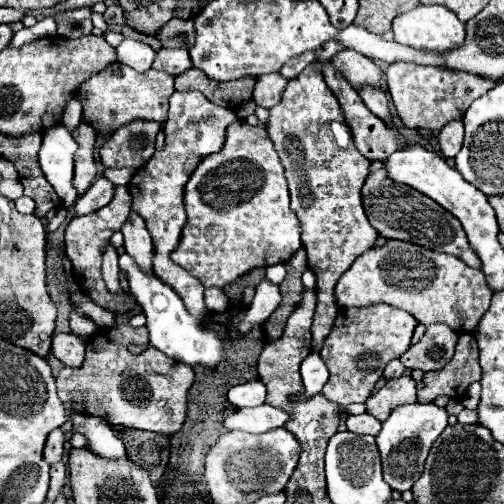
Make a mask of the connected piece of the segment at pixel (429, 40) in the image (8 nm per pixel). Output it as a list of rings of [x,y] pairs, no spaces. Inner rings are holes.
[[[420,4],[414,10],[398,14],[392,22],[392,32],[394,32],[394,40],[402,42],[404,46],[410,46],[416,50],[428,50],[428,52],[448,52],[464,44],[466,24],[458,20],[458,16],[446,6],[422,6]]]

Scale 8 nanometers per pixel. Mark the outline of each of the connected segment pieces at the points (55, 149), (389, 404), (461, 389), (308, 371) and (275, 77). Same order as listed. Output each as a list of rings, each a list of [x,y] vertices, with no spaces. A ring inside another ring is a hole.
[[[48,128],[44,132],[38,162],[46,180],[52,184],[64,206],[74,204],[74,200],[78,198],[72,186],[76,150],[78,144],[66,128]]]
[[[400,376],[388,380],[374,396],[366,400],[366,412],[370,412],[380,422],[386,420],[386,416],[400,404],[416,402],[416,382],[412,376]]]
[[[462,332],[450,364],[442,370],[424,374],[422,388],[418,390],[418,402],[432,402],[440,394],[460,400],[464,398],[468,384],[474,380],[480,380],[478,344],[472,334]]]
[[[312,350],[306,360],[302,362],[302,370],[300,370],[302,378],[304,378],[304,392],[308,396],[314,396],[322,390],[322,386],[328,380],[328,368],[324,364],[324,360],[320,358],[320,354],[316,350]]]
[[[264,74],[256,80],[256,86],[254,86],[254,102],[264,106],[264,108],[272,108],[280,102],[280,96],[286,88],[288,80],[282,76],[282,74]]]

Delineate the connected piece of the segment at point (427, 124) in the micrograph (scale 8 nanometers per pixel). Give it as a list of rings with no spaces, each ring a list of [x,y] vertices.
[[[394,62],[386,70],[386,84],[404,126],[426,128],[426,130],[436,132],[446,122],[454,118],[462,118],[466,108],[478,96],[482,96],[482,92],[488,92],[494,82],[482,80],[480,76],[470,76],[468,72],[464,74],[464,72],[454,72],[448,68],[438,68],[438,66]]]

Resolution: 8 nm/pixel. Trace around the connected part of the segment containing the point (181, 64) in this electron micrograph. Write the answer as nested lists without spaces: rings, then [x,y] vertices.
[[[162,48],[156,54],[156,60],[154,60],[152,66],[156,70],[168,72],[170,76],[178,76],[184,70],[192,68],[192,62],[190,62],[190,56],[188,56],[188,52],[184,48],[178,48],[178,50],[166,50],[166,48]]]

